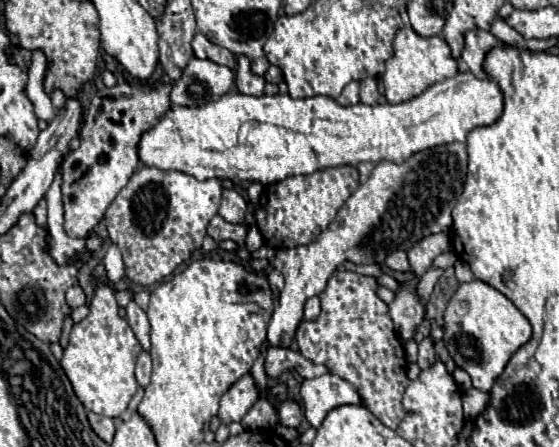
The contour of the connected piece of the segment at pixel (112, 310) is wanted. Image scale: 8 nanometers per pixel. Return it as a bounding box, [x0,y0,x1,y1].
[62,279,142,417]

